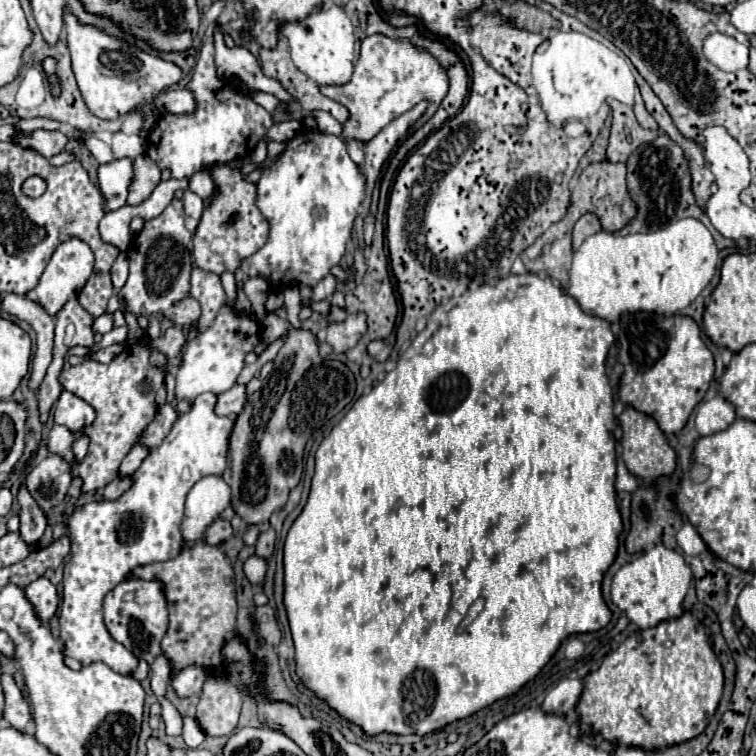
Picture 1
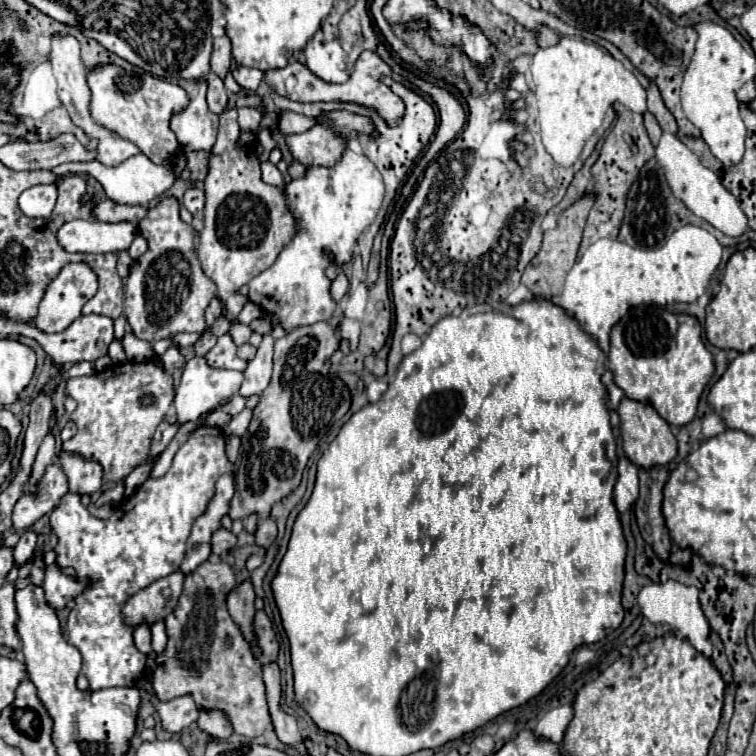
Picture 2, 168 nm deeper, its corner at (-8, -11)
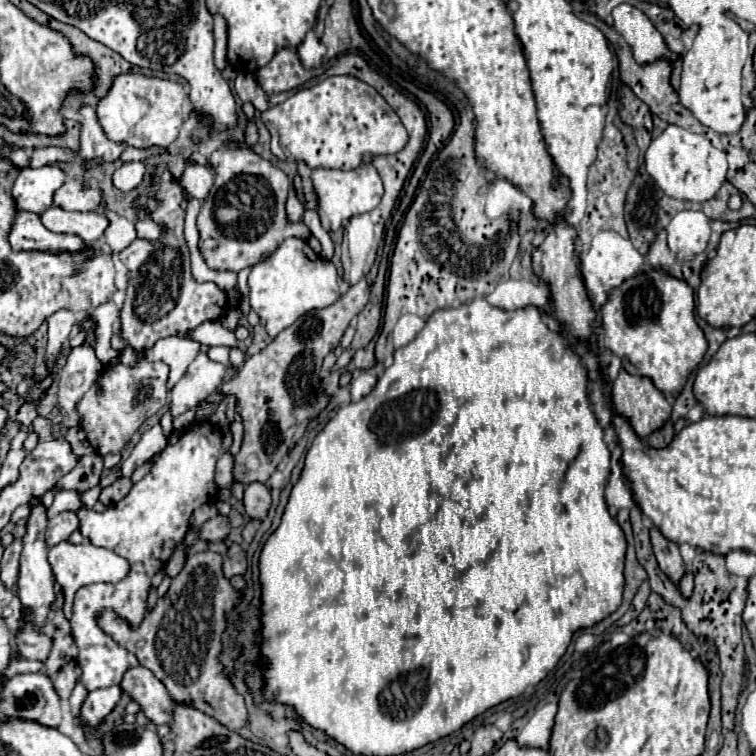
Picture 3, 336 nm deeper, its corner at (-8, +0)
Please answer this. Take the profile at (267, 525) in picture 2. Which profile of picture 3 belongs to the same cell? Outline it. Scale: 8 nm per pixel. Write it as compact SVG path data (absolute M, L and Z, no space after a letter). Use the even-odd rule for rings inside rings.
M251 482L245 486L245 496L243 496L243 506L245 512L251 518L263 520L267 516L267 510L271 506L271 494L269 488L261 482Z

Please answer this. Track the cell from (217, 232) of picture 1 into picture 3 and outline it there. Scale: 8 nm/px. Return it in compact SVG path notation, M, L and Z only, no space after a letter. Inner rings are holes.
M245 148L217 150L209 156L209 162L215 168L217 176L197 218L201 234L201 256L209 268L239 272L249 264L257 264L263 254L273 252L281 240L289 236L307 240L311 236L309 228L303 222L287 222L285 200L289 178L285 172ZM209 238L219 242L217 248L203 246L203 242Z

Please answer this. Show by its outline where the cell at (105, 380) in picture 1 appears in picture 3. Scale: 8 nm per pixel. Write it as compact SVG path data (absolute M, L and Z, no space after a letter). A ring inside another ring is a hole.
M141 360L139 368L127 368L123 364L117 364L101 374L97 384L93 384L93 388L83 396L77 406L77 412L81 416L81 428L97 454L105 456L111 452L121 452L129 444L133 434L139 430L139 426L165 404L167 376L167 364L147 364L145 360ZM97 390L101 390L101 394L97 394Z

